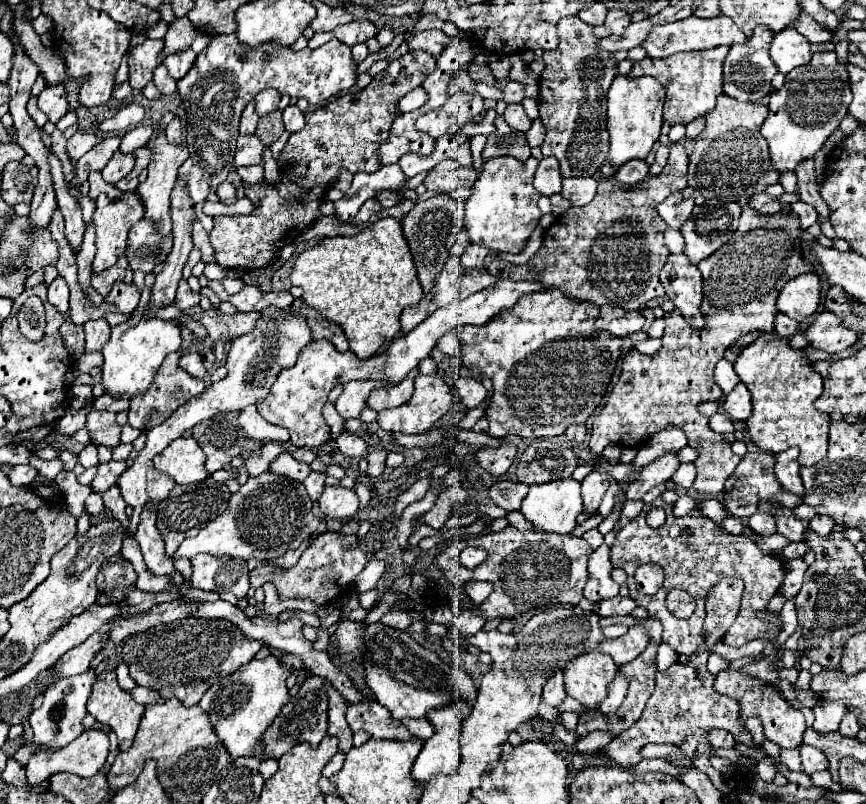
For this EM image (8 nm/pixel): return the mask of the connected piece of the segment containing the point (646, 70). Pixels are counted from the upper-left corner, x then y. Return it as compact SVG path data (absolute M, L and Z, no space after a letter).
M715 47L707 51L679 53L665 59L645 57L641 63L635 63L635 67L632 67L628 76L632 79L642 76L655 77L667 89L663 119L669 125L689 123L697 117L703 117L707 111L715 109L715 101L723 93L723 61L727 53L729 53L729 47Z

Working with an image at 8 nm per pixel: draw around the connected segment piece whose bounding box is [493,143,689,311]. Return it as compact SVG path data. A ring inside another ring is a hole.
M671 143L669 149L671 155L667 167L663 167L657 177L647 177L635 187L621 187L615 179L599 179L593 201L583 207L571 207L567 213L557 217L545 231L541 251L527 265L515 267L507 273L505 263L497 261L497 265L493 265L497 267L497 275L513 277L513 273L517 273L521 279L541 275L543 289L559 287L563 293L591 301L599 307L613 305L637 311L651 299L665 297L659 271L669 255L669 249L663 243L667 223L659 217L657 203L661 203L669 193L687 187L689 165L687 149L681 143Z

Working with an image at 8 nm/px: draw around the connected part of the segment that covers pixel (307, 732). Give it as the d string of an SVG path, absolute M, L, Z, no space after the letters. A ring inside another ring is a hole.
M311 675L299 689L299 693L279 711L271 727L267 727L267 735L263 735L263 751L259 755L253 755L257 761L265 759L279 759L283 753L287 753L297 743L309 743L319 745L321 739L327 735L327 679Z

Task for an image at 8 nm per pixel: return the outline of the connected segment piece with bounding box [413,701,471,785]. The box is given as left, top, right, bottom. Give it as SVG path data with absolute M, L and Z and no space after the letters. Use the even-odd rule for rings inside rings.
M455 701L451 703L451 707L439 707L435 711L427 713L427 719L433 723L435 727L435 735L431 739L425 741L415 765L413 765L413 777L415 781L427 785L427 781L435 775L435 773L455 773L459 767L459 735L461 735L461 725L463 719L467 717L467 711L471 711L469 703L463 701Z

